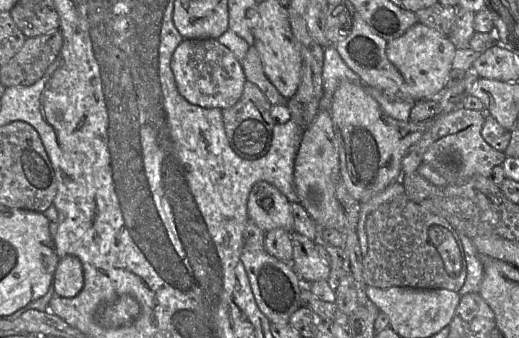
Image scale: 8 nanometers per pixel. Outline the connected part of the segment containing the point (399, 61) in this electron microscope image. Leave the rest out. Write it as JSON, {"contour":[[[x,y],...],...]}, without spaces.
{"contour":[[[420,22],[386,45],[387,58],[401,73],[415,101],[434,99],[446,88],[455,52],[456,46],[447,36]]]}

